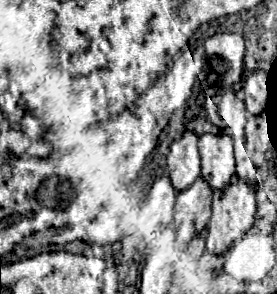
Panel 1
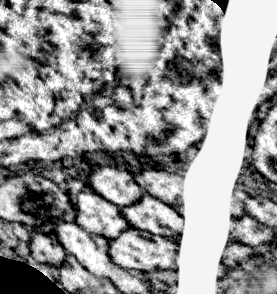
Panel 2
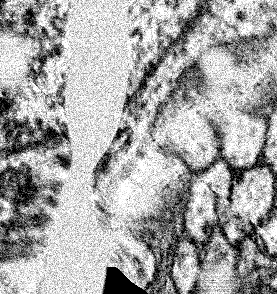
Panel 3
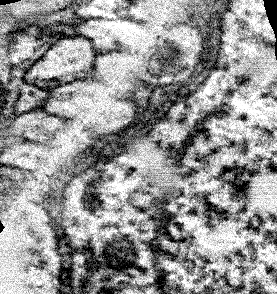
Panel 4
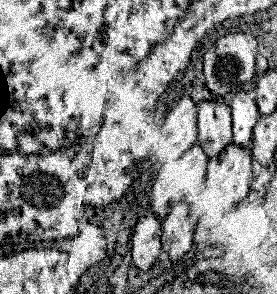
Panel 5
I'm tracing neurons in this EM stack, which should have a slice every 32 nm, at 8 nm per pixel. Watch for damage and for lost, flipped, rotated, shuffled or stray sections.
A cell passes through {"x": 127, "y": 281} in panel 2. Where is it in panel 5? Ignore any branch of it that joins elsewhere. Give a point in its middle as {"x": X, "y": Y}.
{"x": 245, "y": 111}

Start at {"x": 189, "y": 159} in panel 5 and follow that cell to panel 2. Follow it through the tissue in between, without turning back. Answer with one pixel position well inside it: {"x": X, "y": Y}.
{"x": 150, "y": 214}

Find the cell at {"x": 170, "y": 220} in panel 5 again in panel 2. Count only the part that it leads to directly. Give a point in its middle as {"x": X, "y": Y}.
{"x": 246, "y": 231}

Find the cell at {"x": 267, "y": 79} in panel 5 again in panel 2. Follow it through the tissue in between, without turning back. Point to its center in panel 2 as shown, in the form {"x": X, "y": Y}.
{"x": 42, "y": 248}

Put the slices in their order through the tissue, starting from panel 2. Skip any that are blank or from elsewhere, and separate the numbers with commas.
2, 4, 3, 1, 5

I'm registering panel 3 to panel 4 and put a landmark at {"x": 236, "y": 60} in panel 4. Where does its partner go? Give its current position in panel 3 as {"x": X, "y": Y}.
{"x": 217, "y": 27}

